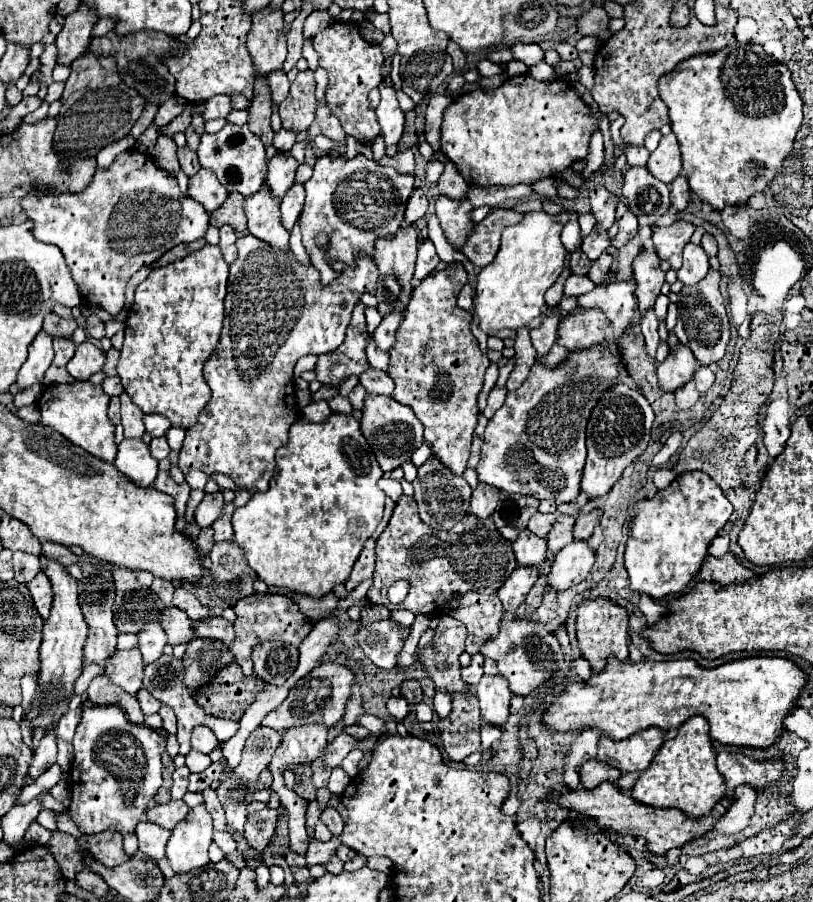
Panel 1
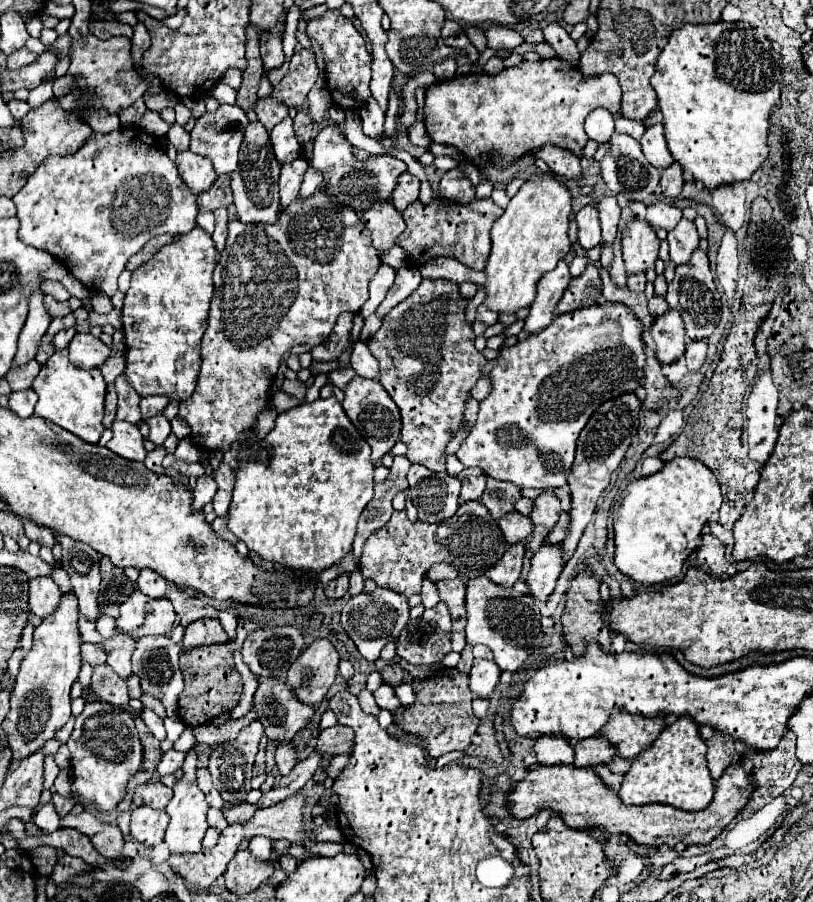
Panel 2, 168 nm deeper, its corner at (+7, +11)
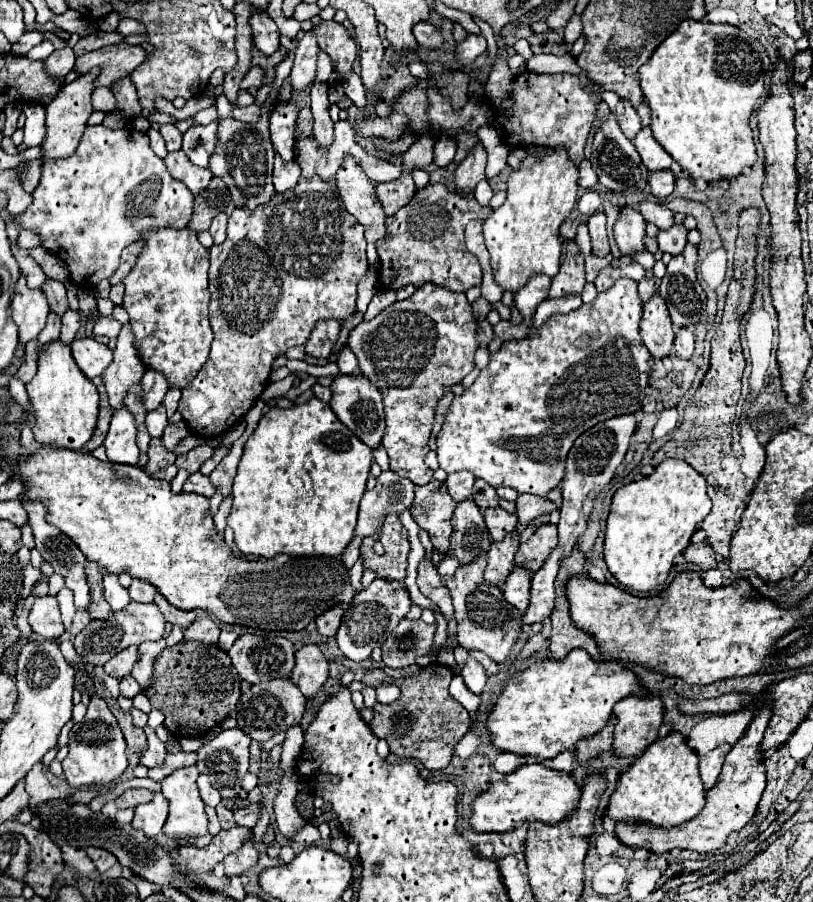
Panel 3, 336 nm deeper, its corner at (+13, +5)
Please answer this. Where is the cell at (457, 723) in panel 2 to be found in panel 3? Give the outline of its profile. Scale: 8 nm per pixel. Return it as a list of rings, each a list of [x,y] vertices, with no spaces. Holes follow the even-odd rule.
[[[432,663],[418,675],[404,679],[402,695],[394,703],[374,705],[374,719],[370,729],[376,733],[376,737],[388,741],[394,755],[416,759],[430,771],[444,769],[450,763],[456,743],[468,733],[472,725],[470,713],[448,693],[452,675],[454,671],[450,667]]]

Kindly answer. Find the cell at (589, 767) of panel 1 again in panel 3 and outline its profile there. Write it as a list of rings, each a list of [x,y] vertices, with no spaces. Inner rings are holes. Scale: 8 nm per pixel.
[[[614,719],[608,721],[608,725],[604,727],[604,731],[600,731],[600,735],[594,735],[592,739],[584,739],[584,743],[576,743],[576,761],[584,765],[586,761],[610,751],[612,731],[614,731]]]

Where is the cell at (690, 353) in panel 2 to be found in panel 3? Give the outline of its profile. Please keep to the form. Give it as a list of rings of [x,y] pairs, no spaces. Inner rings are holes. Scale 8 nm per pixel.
[[[678,329],[674,339],[674,349],[680,359],[690,359],[694,353],[694,333],[692,329]]]

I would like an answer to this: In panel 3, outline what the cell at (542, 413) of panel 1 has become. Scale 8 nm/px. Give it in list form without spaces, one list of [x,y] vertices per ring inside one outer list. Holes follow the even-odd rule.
[[[618,279],[608,291],[600,293],[592,303],[586,303],[580,309],[570,311],[566,315],[550,317],[550,321],[538,331],[536,337],[522,339],[522,341],[504,341],[500,351],[490,355],[488,367],[480,371],[474,385],[464,389],[462,397],[454,397],[450,411],[446,415],[446,421],[444,421],[444,429],[442,429],[442,433],[438,435],[438,441],[436,441],[436,445],[438,445],[436,453],[438,453],[440,467],[446,473],[456,473],[456,471],[466,469],[466,471],[474,473],[474,477],[488,481],[492,487],[512,487],[518,493],[534,493],[534,495],[546,497],[554,487],[558,487],[562,483],[564,469],[566,469],[566,455],[568,455],[572,443],[576,441],[576,437],[580,433],[584,433],[588,427],[594,427],[596,423],[600,423],[604,419],[624,415],[624,413],[634,413],[642,407],[642,401],[646,397],[646,387],[648,387],[650,353],[648,353],[648,349],[646,349],[646,345],[642,343],[642,337],[640,337],[640,319],[642,319],[642,301],[640,301],[638,291],[636,291],[636,281]]]

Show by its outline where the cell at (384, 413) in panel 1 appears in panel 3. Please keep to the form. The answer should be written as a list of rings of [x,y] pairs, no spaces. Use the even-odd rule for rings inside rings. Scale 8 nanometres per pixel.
[[[338,375],[332,385],[332,401],[330,407],[336,411],[336,417],[370,449],[376,449],[382,443],[386,421],[384,421],[384,407],[382,407],[382,395],[380,391],[364,377],[364,375]]]

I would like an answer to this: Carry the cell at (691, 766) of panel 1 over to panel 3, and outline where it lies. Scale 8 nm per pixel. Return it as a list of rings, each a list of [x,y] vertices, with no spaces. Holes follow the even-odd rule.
[[[678,731],[652,743],[622,777],[610,797],[606,813],[614,821],[642,821],[658,827],[674,827],[694,819],[706,805],[706,791],[698,775],[698,755]]]

